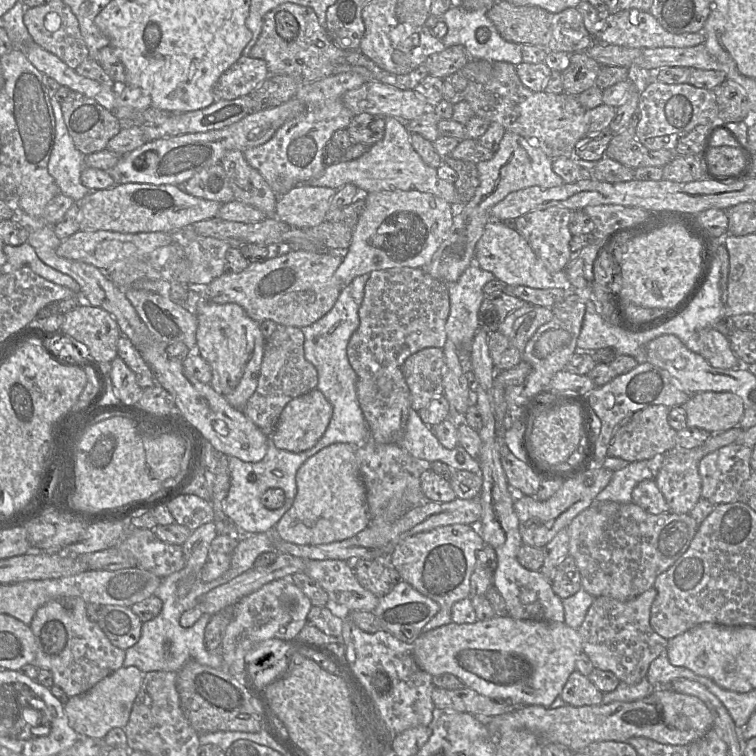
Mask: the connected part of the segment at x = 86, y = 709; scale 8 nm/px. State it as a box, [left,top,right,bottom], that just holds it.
[64,666,143,739]

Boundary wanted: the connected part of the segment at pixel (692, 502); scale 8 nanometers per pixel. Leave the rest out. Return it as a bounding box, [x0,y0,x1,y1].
[654,446,702,514]

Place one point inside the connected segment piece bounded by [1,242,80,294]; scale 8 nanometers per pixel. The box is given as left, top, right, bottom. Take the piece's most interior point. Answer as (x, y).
(24, 255)

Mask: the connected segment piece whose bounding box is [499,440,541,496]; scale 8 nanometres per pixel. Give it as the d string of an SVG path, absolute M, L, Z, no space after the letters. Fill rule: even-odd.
M505 440L501 443L499 452L512 491L517 495L534 496L539 490L541 478L511 452Z

